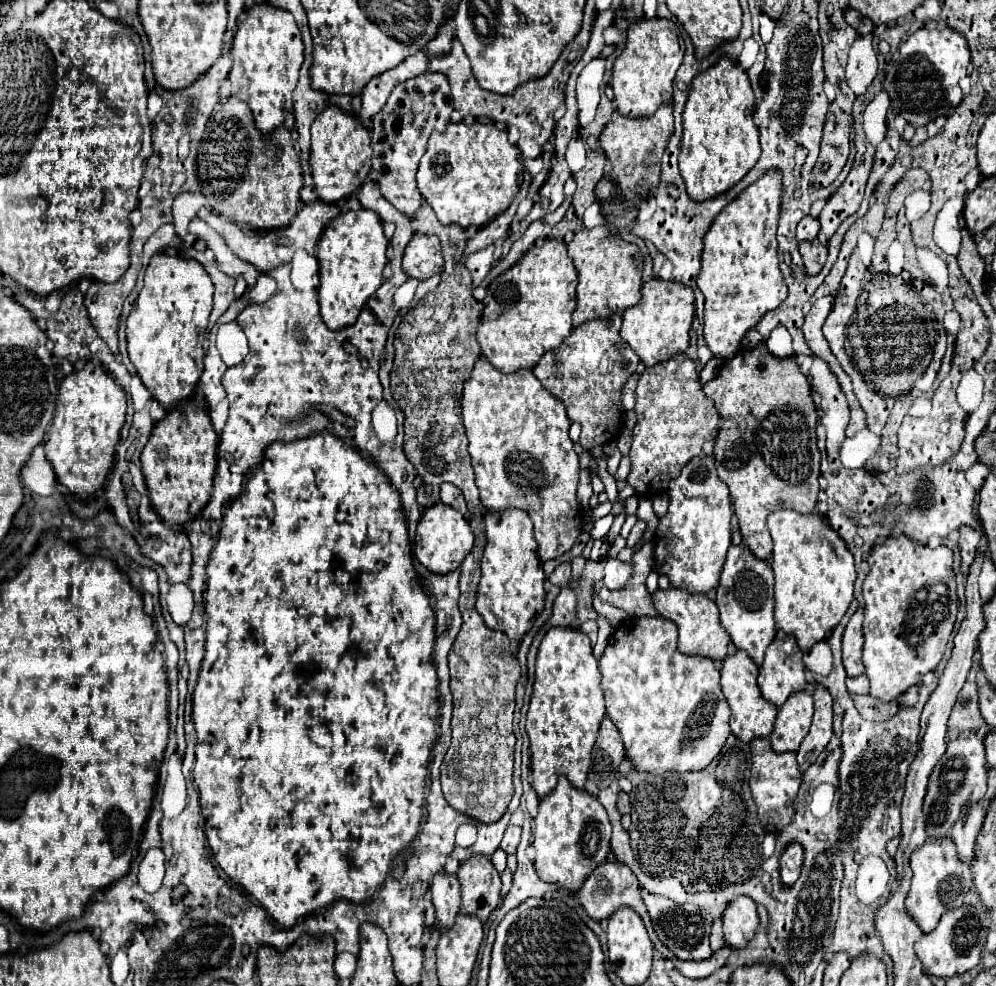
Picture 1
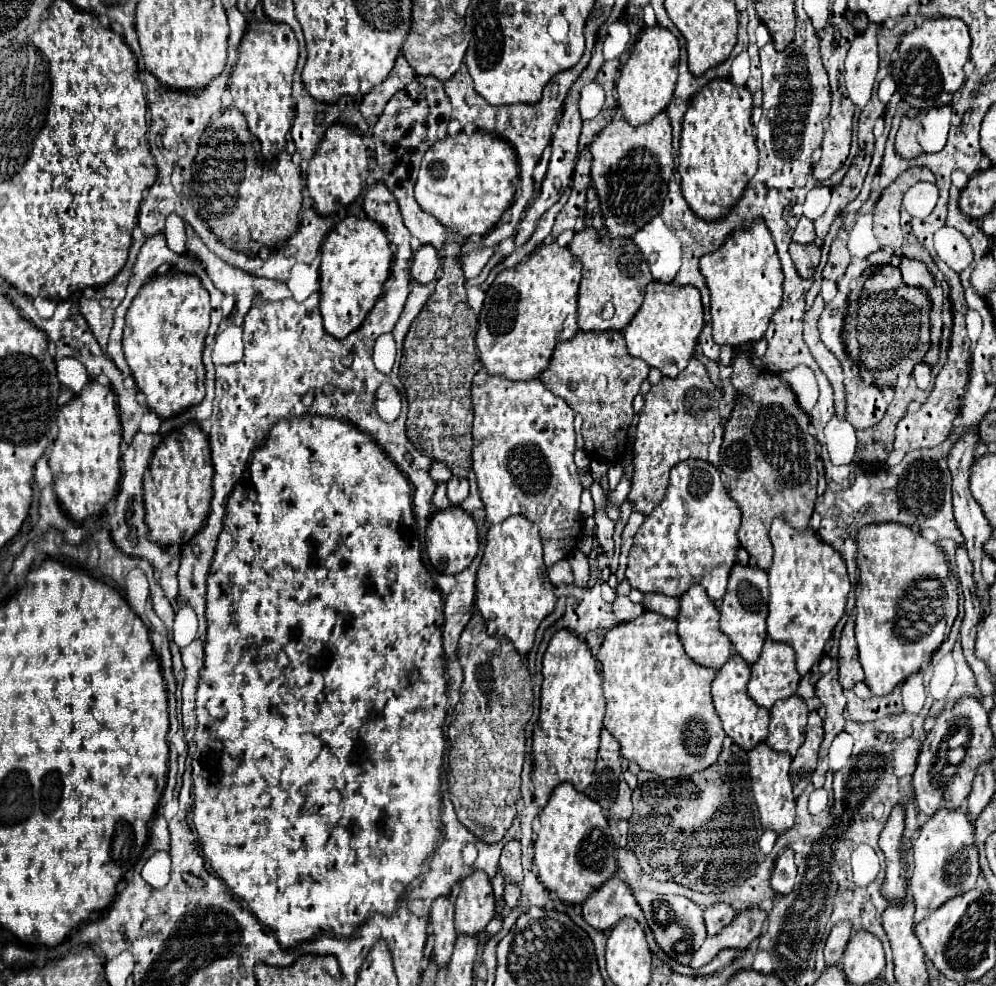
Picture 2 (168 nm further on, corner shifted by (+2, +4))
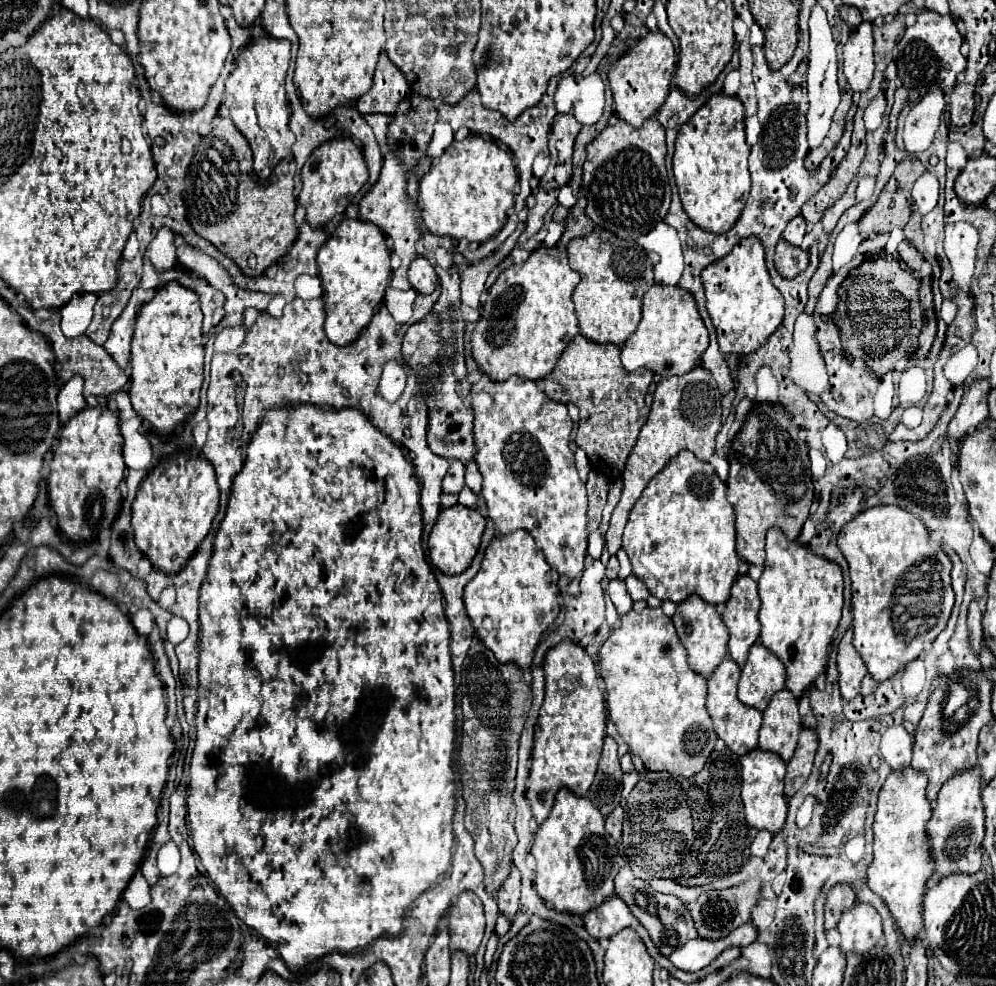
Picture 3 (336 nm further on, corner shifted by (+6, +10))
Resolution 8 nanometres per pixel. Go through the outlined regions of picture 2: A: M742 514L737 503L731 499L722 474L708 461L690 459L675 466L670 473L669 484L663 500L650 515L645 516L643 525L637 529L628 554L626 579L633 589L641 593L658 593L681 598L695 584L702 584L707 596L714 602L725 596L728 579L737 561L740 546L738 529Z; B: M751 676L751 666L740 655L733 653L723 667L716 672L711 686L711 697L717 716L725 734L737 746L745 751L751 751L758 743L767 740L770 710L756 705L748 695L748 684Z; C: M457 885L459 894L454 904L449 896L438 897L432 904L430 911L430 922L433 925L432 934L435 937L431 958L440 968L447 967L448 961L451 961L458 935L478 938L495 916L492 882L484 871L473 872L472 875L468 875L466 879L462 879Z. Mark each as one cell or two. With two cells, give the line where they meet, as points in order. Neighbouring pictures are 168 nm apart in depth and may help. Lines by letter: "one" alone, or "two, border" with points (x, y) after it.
A: one
B: one
C: two, border (454, 904), (453, 925), (458, 934)

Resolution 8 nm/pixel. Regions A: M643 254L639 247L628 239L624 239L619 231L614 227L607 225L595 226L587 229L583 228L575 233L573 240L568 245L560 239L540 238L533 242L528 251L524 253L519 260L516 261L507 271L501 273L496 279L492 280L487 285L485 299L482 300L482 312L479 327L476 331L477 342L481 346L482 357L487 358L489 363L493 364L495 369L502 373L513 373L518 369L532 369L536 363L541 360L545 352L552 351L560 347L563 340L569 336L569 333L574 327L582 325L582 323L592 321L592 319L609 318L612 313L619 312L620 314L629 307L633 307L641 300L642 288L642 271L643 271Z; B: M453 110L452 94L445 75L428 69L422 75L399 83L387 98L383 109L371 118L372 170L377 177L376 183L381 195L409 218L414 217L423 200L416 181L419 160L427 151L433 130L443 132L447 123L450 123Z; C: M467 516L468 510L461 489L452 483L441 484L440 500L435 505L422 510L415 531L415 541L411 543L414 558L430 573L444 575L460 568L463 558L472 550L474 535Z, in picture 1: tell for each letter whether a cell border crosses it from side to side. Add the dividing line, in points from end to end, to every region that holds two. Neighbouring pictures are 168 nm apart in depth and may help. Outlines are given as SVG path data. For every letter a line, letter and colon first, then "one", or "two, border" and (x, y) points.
A: two, border (566, 245), (568, 256), (577, 273), (576, 307), (571, 314), (574, 326)
B: one
C: two, border (439, 500), (452, 506), (466, 517)

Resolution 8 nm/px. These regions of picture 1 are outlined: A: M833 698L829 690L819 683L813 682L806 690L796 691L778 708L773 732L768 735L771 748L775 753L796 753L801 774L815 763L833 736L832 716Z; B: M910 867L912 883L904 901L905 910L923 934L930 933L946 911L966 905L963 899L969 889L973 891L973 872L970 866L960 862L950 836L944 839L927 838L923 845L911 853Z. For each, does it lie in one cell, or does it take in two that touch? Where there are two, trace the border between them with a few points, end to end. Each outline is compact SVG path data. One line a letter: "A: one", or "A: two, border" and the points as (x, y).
A: two, border (809, 689), (813, 702), (813, 713), (810, 727), (796, 752)
B: one

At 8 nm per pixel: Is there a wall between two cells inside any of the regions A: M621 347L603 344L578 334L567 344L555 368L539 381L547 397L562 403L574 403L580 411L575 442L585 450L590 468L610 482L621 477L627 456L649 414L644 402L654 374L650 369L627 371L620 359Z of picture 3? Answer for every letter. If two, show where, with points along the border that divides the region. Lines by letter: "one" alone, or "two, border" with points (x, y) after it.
A: one

